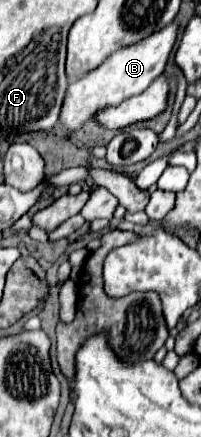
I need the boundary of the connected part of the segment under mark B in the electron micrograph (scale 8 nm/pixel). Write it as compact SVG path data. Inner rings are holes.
M175 18L173 24L167 24L161 28L161 32L147 36L147 40L141 40L141 44L131 44L129 48L119 48L101 64L101 68L95 68L93 72L85 74L83 78L77 78L69 84L67 96L61 108L61 122L65 128L81 128L85 122L89 122L95 112L99 112L105 106L117 106L121 100L127 100L129 96L139 94L145 90L157 76L163 74L167 58L175 46L179 32L179 20Z

